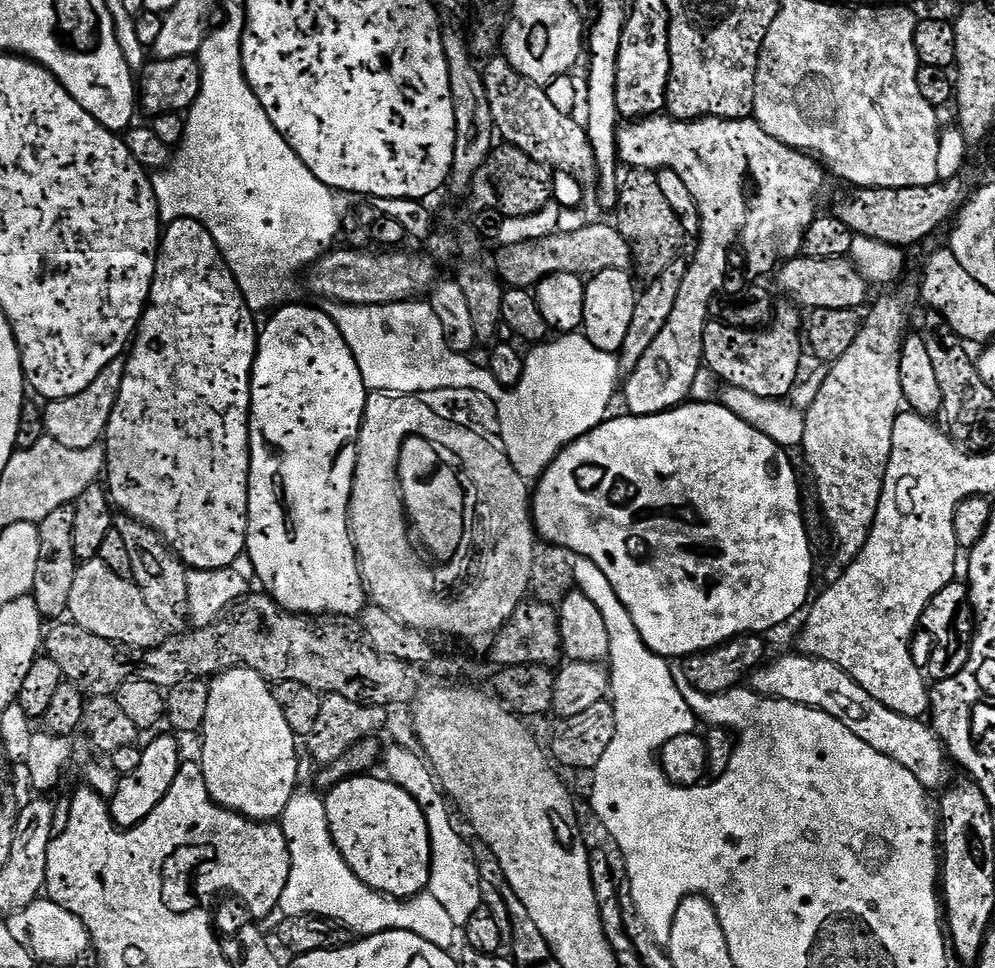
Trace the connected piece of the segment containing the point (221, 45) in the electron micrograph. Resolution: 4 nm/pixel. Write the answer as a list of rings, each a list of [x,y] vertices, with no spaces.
[[[243,11],[230,13],[228,21],[224,25],[221,23],[219,26],[213,27],[211,34],[206,38],[206,42],[202,42],[198,53],[200,69],[202,70],[202,86],[198,90],[198,98],[186,113],[184,136],[175,149],[174,159],[168,167],[159,169],[152,176],[152,189],[154,190],[154,198],[158,202],[161,225],[173,224],[175,220],[196,220],[202,226],[206,226],[206,230],[210,230],[218,250],[224,255],[229,270],[234,274],[234,278],[246,298],[249,310],[253,314],[261,314],[260,312],[264,311],[267,313],[273,306],[283,306],[289,303],[288,287],[291,286],[292,279],[300,271],[301,275],[305,270],[311,268],[324,253],[333,251],[334,245],[337,243],[337,241],[335,242],[336,235],[340,232],[340,212],[336,209],[335,198],[337,199],[337,197],[334,195],[333,189],[328,188],[322,182],[318,182],[318,178],[314,178],[314,174],[310,174],[310,170],[304,165],[302,158],[298,158],[298,154],[294,154],[294,150],[286,142],[286,138],[282,138],[282,134],[278,134],[274,122],[270,122],[270,118],[266,118],[266,110],[262,110],[262,106],[250,86],[250,82],[244,73],[244,17]]]

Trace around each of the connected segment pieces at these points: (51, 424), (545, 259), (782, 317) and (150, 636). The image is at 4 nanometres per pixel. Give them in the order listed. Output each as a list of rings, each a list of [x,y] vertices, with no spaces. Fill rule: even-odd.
[[[119,359],[110,362],[82,394],[74,394],[74,398],[58,398],[47,401],[44,407],[43,431],[54,442],[62,442],[62,446],[70,446],[70,450],[86,450],[90,446],[100,444],[104,439],[110,414],[114,414],[114,402],[118,402],[118,390],[122,390],[122,378],[124,377],[124,360]]]
[[[589,222],[574,233],[555,231],[546,238],[521,244],[506,244],[496,256],[495,271],[509,288],[535,289],[550,274],[574,274],[591,278],[602,270],[629,270],[633,267],[632,246],[611,223]]]
[[[799,307],[775,309],[772,323],[759,329],[729,328],[723,322],[709,322],[704,335],[704,362],[708,371],[717,381],[730,388],[750,390],[750,394],[758,394],[758,398],[770,398],[779,400],[791,397],[792,389],[801,379],[800,359],[806,356],[806,344],[802,339],[802,312]]]
[[[99,558],[85,560],[77,567],[67,615],[71,623],[82,626],[82,630],[90,630],[90,634],[98,638],[126,646],[156,648],[166,638],[159,628],[158,618],[146,606],[146,600],[136,583],[114,574],[114,570],[110,570],[110,566]]]

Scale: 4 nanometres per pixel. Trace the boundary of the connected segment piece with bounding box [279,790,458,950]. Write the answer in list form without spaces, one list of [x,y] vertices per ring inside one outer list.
[[[297,791],[292,801],[286,806],[282,817],[282,827],[286,834],[286,842],[290,850],[290,882],[286,882],[286,890],[282,890],[279,911],[284,916],[320,916],[323,920],[336,920],[343,924],[357,937],[373,936],[379,932],[393,932],[394,930],[406,930],[410,934],[418,934],[418,938],[426,938],[434,946],[445,950],[451,949],[456,940],[458,926],[450,918],[450,913],[438,903],[428,891],[419,892],[416,896],[410,896],[406,900],[395,900],[392,896],[386,896],[382,892],[376,892],[350,866],[346,866],[346,858],[338,850],[334,838],[328,829],[326,818],[326,806],[323,799],[312,792]]]

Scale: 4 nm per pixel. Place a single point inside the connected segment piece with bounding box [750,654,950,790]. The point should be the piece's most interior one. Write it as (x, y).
(807, 681)

